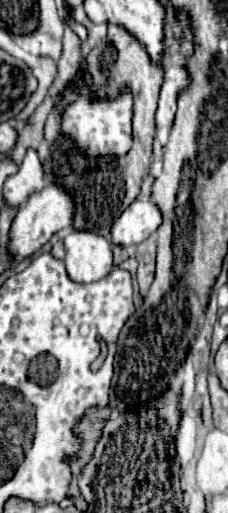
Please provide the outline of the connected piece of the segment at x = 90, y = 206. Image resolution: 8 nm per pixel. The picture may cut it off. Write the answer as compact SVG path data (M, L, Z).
M109 26L107 42L87 54L89 74L93 78L91 92L99 98L115 100L125 90L133 94L133 146L125 156L99 156L91 158L75 146L67 134L59 134L53 142L47 160L43 160L45 176L49 182L61 184L73 198L75 214L73 228L97 232L111 238L111 226L121 216L121 212L139 196L145 174L149 172L153 158L153 138L155 138L155 112L159 98L159 84L163 82L163 72L147 60L147 52L139 48L139 42L123 28Z

